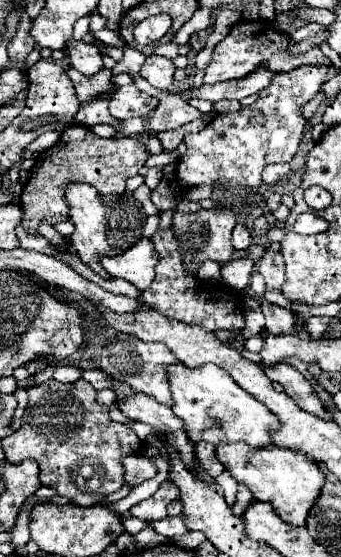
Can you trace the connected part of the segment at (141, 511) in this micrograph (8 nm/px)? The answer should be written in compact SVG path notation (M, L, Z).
M165 481L149 499L143 499L141 503L133 505L129 513L145 522L163 519L168 516L167 505L175 501L177 495L179 495L177 487L171 481Z

